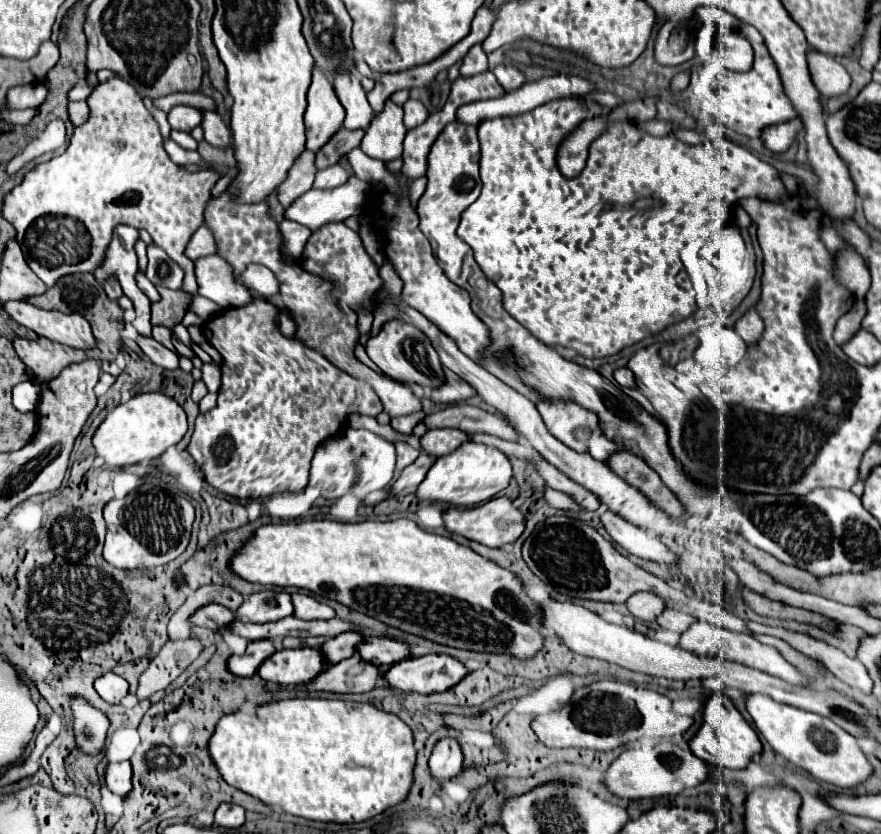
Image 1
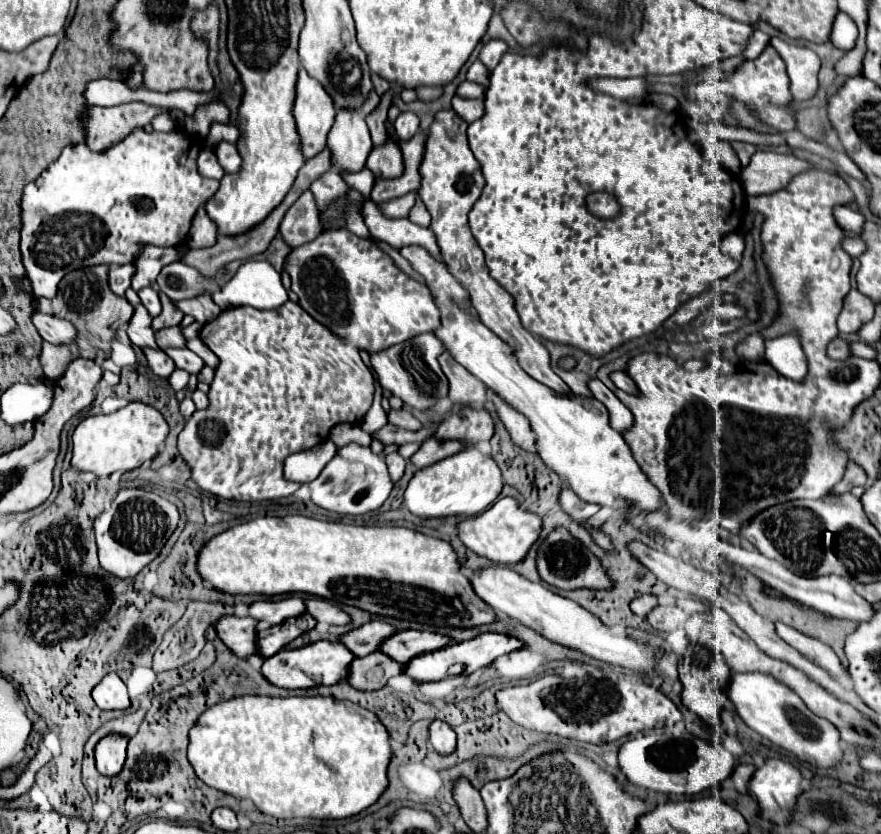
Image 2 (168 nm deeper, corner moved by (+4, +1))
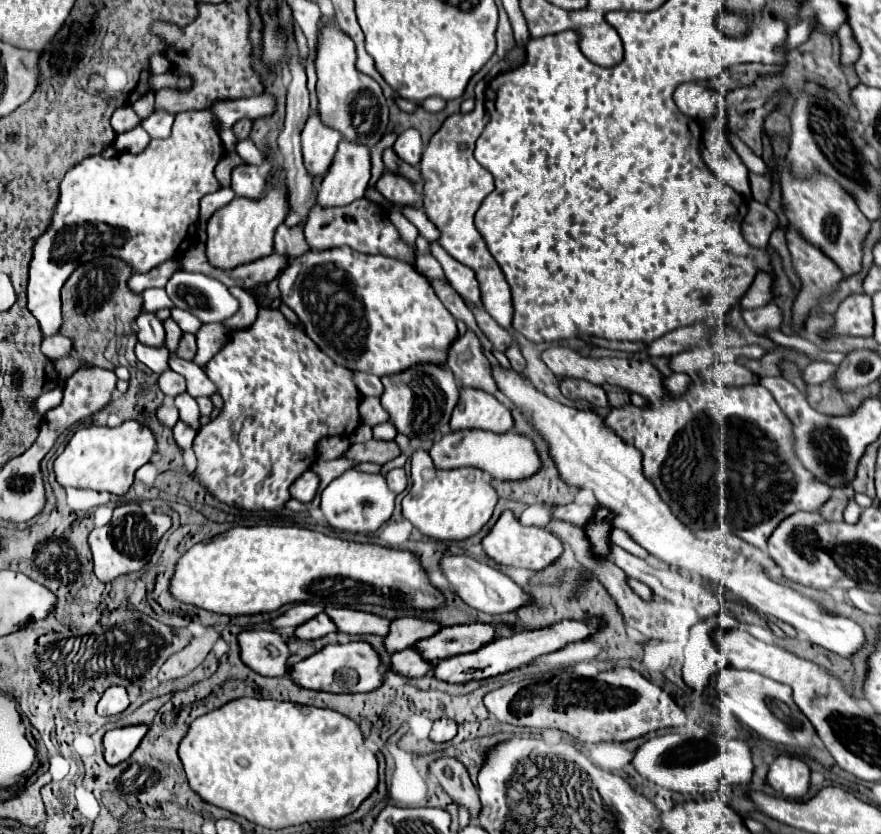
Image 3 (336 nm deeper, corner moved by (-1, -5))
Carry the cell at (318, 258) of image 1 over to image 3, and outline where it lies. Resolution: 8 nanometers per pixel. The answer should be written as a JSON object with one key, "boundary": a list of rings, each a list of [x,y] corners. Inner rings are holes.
{"boundary":[[[352,247],[308,251],[292,259],[282,271],[280,291],[282,301],[296,311],[308,337],[312,337],[328,357],[340,365],[352,367],[352,371],[368,371],[384,377],[404,371],[420,361],[446,363],[446,351],[458,333],[456,319],[440,303],[426,277],[410,263],[386,255],[368,255]]]}

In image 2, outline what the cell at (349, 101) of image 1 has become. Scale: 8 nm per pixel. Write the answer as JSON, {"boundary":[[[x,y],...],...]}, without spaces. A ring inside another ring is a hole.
{"boundary":[[[343,109],[329,131],[327,149],[331,151],[331,163],[337,173],[361,171],[373,149],[365,119],[357,111],[349,113]]]}

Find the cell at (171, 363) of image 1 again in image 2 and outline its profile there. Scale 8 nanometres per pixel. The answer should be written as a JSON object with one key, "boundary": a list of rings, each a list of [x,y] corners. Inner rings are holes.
{"boundary":[[[143,349],[147,361],[149,361],[149,367],[153,369],[153,373],[157,377],[163,377],[163,379],[169,379],[169,375],[175,371],[175,363],[161,351],[161,349]]]}

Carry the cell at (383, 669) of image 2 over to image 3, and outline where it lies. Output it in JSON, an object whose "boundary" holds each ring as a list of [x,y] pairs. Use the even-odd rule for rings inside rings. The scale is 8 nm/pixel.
{"boundary":[[[408,647],[408,649],[392,655],[392,659],[390,659],[390,671],[410,677],[410,679],[426,675],[428,671],[432,671],[434,665],[436,663],[428,663],[428,661],[420,659],[420,655],[416,655],[414,647]]]}

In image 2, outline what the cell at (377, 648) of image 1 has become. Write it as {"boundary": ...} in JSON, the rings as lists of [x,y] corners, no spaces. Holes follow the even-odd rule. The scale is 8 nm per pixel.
{"boundary":[[[399,631],[393,637],[385,639],[381,645],[381,651],[399,661],[401,665],[407,665],[413,657],[437,651],[445,647],[451,639],[441,633],[431,631]]]}

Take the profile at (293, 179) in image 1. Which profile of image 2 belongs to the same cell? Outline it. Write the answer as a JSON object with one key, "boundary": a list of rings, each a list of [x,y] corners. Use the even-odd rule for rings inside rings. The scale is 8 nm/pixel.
{"boundary":[[[305,191],[287,211],[279,233],[289,247],[299,247],[307,241],[313,241],[321,231],[323,229],[319,229],[319,213],[313,201],[313,193]]]}

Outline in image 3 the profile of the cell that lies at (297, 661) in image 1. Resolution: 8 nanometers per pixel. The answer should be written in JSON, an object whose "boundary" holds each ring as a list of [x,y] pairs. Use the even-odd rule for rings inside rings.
{"boundary":[[[346,643],[346,645],[326,645],[322,651],[298,661],[290,667],[288,675],[298,687],[312,691],[328,691],[328,693],[366,693],[376,689],[384,675],[378,671],[380,659],[376,651],[368,643]]]}

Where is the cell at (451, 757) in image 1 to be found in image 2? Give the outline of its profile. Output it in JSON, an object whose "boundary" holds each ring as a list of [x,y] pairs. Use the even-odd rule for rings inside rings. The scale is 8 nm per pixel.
{"boundary":[[[435,719],[431,725],[429,725],[429,741],[433,745],[433,749],[441,755],[447,755],[451,751],[455,751],[455,741],[457,741],[457,735],[455,731],[445,723],[445,721],[439,721]]]}

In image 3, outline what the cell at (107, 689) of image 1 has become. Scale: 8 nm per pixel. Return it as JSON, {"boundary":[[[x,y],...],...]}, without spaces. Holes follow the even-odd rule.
{"boundary":[[[114,685],[114,687],[108,687],[98,703],[98,713],[100,715],[118,715],[122,711],[126,711],[130,705],[130,699],[128,699],[128,693],[124,687],[120,685]]]}

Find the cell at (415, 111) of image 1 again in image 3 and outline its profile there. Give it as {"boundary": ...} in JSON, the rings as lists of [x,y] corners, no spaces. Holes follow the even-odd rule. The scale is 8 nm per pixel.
{"boundary":[[[410,127],[404,133],[400,133],[398,139],[396,139],[396,143],[394,143],[394,151],[406,163],[418,165],[420,157],[422,157],[422,137],[420,137],[420,131],[414,129],[414,127]]]}

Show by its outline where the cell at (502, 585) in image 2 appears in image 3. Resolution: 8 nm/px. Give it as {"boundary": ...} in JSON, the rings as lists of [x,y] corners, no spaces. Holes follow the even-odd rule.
{"boundary":[[[444,557],[442,559],[442,571],[446,573],[448,581],[458,589],[458,595],[474,609],[490,613],[490,615],[500,615],[500,613],[510,613],[518,611],[520,607],[528,607],[534,603],[534,597],[524,591],[518,583],[514,583],[508,575],[498,571],[496,567],[490,567],[486,563],[476,561],[474,557]]]}

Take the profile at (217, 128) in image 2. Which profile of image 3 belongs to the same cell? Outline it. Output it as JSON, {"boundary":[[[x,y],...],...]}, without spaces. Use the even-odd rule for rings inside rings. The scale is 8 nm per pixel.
{"boundary":[[[246,139],[246,141],[238,141],[238,143],[234,145],[234,151],[236,151],[246,163],[260,165],[260,163],[264,161],[264,155],[260,153],[260,149],[258,149],[250,139]]]}

